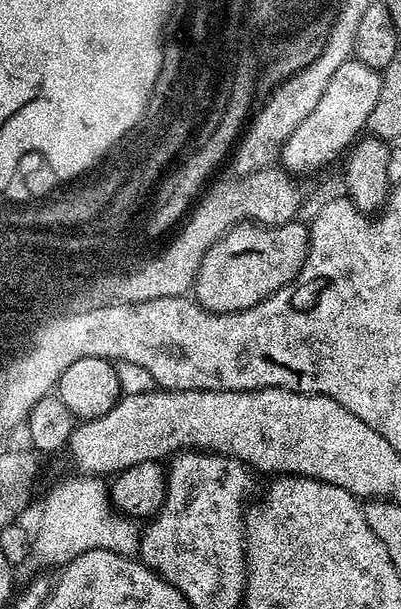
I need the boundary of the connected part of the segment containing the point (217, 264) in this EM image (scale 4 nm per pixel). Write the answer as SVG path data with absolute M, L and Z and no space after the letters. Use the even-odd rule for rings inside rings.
M298 222L279 227L239 223L221 235L202 254L200 269L194 275L192 295L203 311L214 311L218 315L246 311L292 282L304 265L310 244L307 224Z

